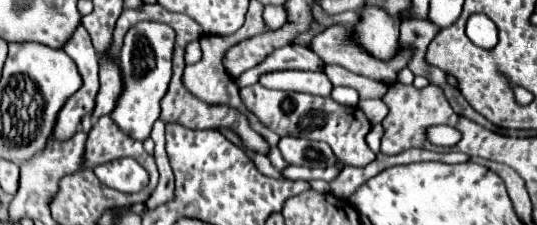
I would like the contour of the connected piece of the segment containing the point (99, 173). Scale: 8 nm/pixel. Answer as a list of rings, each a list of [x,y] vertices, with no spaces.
[[[131,157],[95,166],[93,172],[105,186],[121,192],[137,192],[149,181],[148,172]]]

